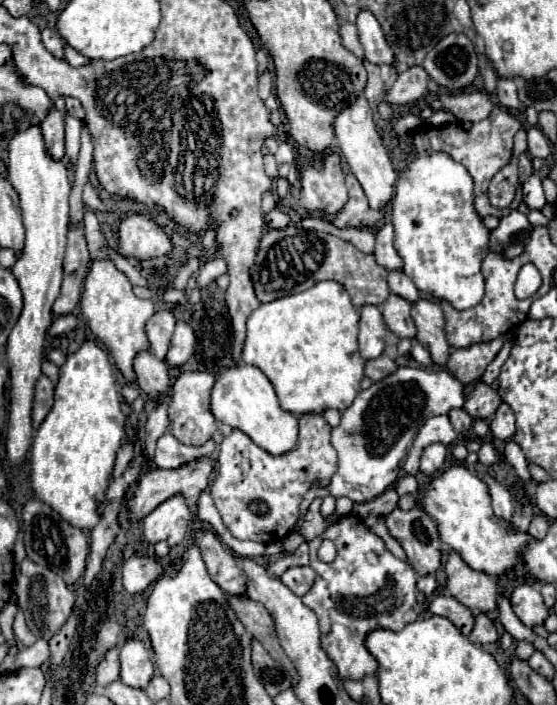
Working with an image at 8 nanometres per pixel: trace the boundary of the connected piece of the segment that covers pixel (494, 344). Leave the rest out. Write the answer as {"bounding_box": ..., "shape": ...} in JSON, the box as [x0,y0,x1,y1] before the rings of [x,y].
{"bounding_box":[447,333,513,385],"shape":[[[505,333],[489,343],[477,343],[465,349],[455,349],[449,355],[449,363],[447,369],[459,377],[465,385],[479,381],[485,367],[495,359],[495,355],[501,351],[501,347],[505,345],[505,341],[513,339],[513,333]]]}

